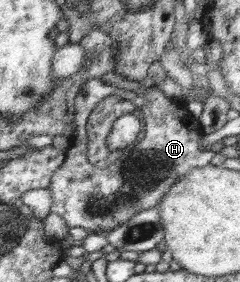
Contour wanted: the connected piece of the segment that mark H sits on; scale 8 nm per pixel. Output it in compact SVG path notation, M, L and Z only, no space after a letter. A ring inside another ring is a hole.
M101 78L86 81L86 94L82 96L82 102L78 102L78 118L74 117L74 122L74 137L70 137L66 151L68 156L61 169L53 174L52 185L47 187L53 201L49 212L60 215L70 229L80 227L90 233L102 234L116 230L144 210L157 207L181 178L194 168L211 165L216 154L199 150L198 144L204 134L198 119L185 104L165 95L156 85L144 94L137 94L110 85ZM106 97L118 97L135 104L143 116L144 132L118 160L105 168L97 168L87 158L84 126L94 106Z

